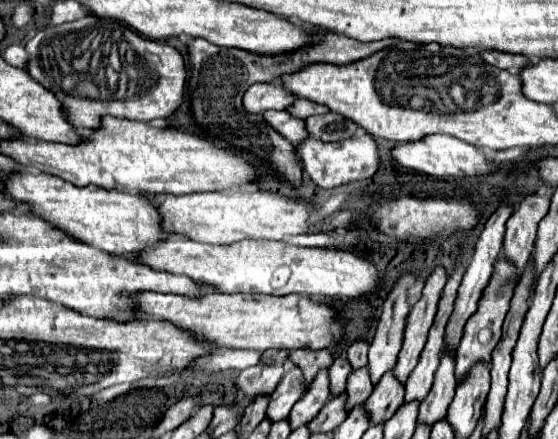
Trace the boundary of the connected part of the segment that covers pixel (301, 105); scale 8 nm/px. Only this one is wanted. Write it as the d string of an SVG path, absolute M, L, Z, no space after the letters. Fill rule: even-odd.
M296 98L294 104L290 104L286 108L288 114L296 116L296 118L302 118L306 120L308 116L314 116L314 114L326 114L328 108L322 106L322 104L316 104L316 102L310 102L310 100L304 100L304 98Z

